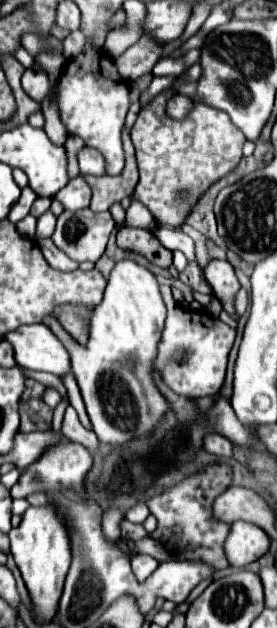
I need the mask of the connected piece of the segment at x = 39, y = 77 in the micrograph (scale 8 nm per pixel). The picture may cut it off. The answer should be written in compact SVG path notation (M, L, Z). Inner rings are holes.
M27 68L23 74L23 90L35 100L41 102L47 92L49 92L49 80L47 74L43 70L35 70L35 68Z

